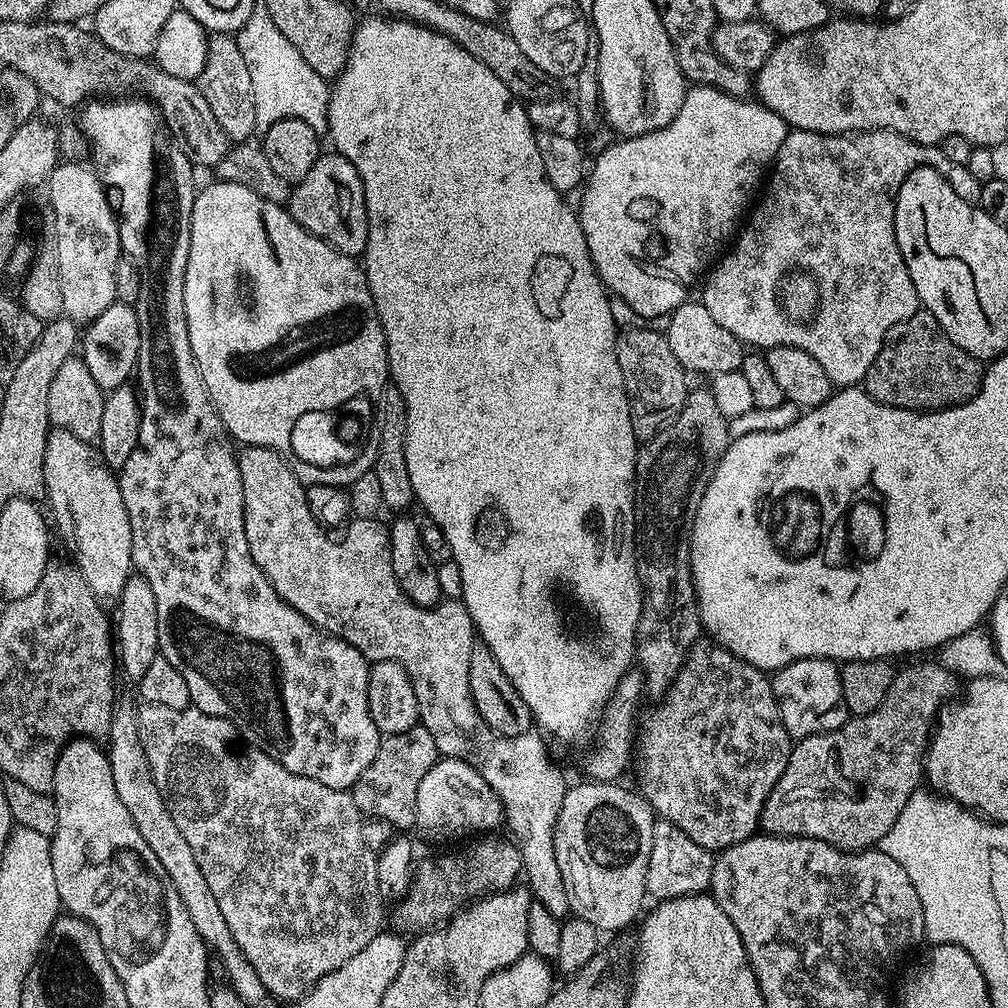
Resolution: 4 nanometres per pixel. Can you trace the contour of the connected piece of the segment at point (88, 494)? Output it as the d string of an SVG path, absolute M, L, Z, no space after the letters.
M52 430L48 433L48 441L44 450L44 492L48 496L48 504L56 515L56 524L72 551L71 559L79 568L82 578L86 578L86 586L101 602L119 601L122 586L126 586L128 577L133 575L132 539L130 538L130 518L126 514L126 502L122 502L122 490L117 473L109 468L104 457L89 441L75 436L73 432Z

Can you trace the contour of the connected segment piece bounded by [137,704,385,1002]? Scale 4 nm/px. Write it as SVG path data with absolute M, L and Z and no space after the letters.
M144 704L137 711L137 718L142 750L146 750L146 762L150 762L150 774L154 774L154 782L158 782L158 790L162 790L162 798L174 818L174 823L178 825L178 830L182 830L182 838L186 838L194 859L202 869L202 875L205 876L206 883L218 901L223 917L226 918L226 926L230 926L230 934L234 934L234 942L238 942L242 954L246 956L250 966L254 966L258 978L262 978L262 986L266 986L269 994L280 1002L299 1001L322 977L350 962L350 958L361 952L370 943L370 938L374 938L385 927L385 901L382 899L376 869L378 856L374 848L372 852L367 838L364 837L365 821L358 806L352 801L351 791L322 786L322 782L314 782L314 778L294 774L274 758L270 758L261 748L239 748L236 745L238 733L232 721L199 712L191 706L182 710L170 710L170 706Z

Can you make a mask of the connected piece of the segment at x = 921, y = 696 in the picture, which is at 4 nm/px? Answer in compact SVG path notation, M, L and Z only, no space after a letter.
M939 662L912 664L893 675L890 690L886 698L882 698L882 706L878 706L878 710L852 716L838 730L795 741L786 770L782 770L782 778L778 778L774 790L770 790L770 798L766 798L766 806L760 815L760 828L769 836L814 838L844 852L863 852L879 845L894 822L898 822L902 806L906 806L908 799L921 787L933 725L944 705L957 695L956 683L956 673Z

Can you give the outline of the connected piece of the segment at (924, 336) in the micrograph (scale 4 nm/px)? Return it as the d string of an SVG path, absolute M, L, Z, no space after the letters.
M918 310L888 331L874 366L865 374L862 387L868 395L886 406L911 412L935 412L964 404L978 394L984 381L981 361L950 342L932 312Z

